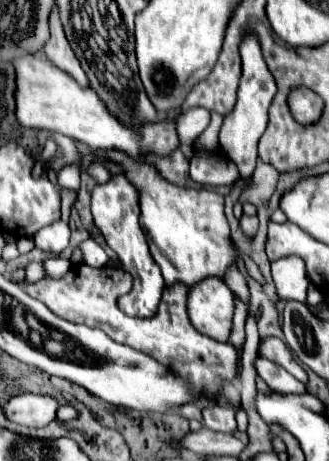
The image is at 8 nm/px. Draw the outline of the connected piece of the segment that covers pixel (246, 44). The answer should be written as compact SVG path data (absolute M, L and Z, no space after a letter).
M249 31L247 35L243 35L239 51L241 51L241 69L243 69L241 85L239 85L239 99L237 99L235 109L223 121L223 127L219 133L219 145L225 149L229 159L239 167L241 175L253 175L255 161L257 161L257 143L267 127L267 111L277 93L277 87L275 87L273 75L269 73L263 61L261 45L255 33Z

